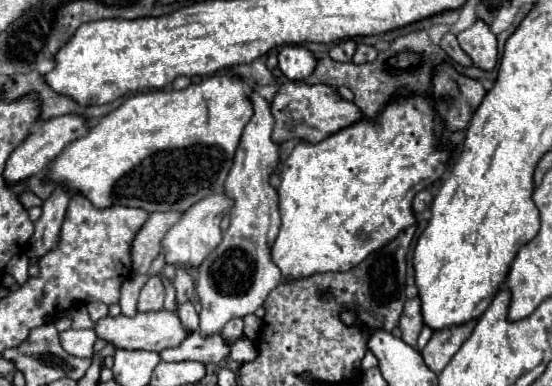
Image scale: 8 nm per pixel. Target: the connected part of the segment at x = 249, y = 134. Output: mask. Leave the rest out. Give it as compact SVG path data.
M254 90L250 94L250 102L254 106L254 116L246 124L238 150L234 154L234 164L228 172L224 192L228 198L234 200L234 206L230 210L230 228L224 232L224 238L220 246L204 260L204 264L196 272L196 292L202 304L200 312L200 334L204 338L210 338L212 334L220 334L224 324L232 318L244 318L246 314L252 314L258 306L264 304L266 296L270 290L274 290L280 282L284 282L282 272L278 266L270 260L270 246L280 230L280 214L278 214L278 194L270 186L270 174L278 166L278 146L272 142L272 128L274 128L274 118L270 114L268 102Z

